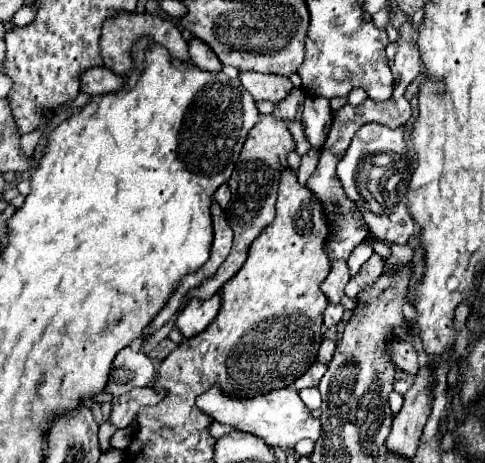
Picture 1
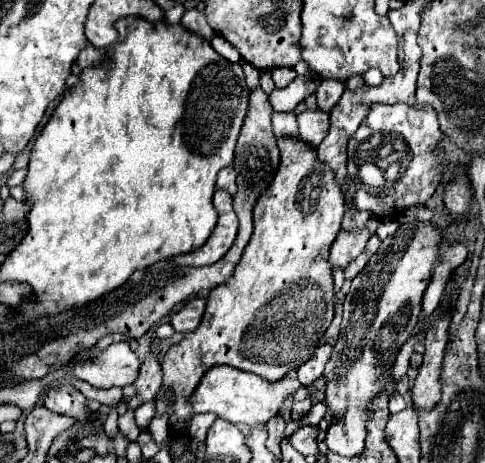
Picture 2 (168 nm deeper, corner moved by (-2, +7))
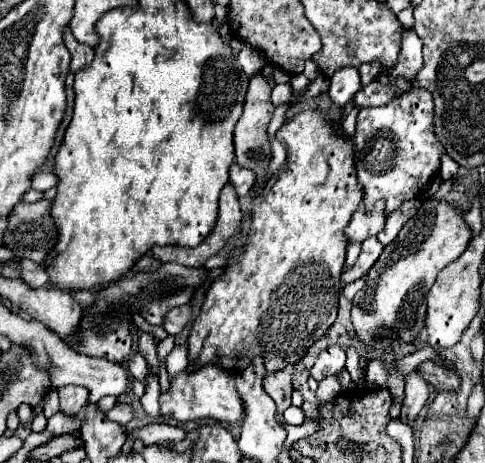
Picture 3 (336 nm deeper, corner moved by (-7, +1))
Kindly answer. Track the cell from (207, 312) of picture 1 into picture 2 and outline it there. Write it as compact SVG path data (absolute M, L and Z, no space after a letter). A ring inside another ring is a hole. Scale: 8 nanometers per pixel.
M196 297L188 301L178 313L174 313L170 323L178 333L190 333L200 325L204 309L206 309L206 297Z

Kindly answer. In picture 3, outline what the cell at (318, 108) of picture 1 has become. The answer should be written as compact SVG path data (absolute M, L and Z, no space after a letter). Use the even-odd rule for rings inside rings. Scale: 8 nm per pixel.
M343 67L343 71L337 71L331 77L331 85L329 85L329 97L337 103L337 105L347 105L355 93L359 91L361 81L359 81L359 71L355 67Z

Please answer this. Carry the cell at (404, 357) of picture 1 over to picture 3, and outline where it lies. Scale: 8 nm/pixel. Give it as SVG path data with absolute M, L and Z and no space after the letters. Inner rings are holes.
M425 361L417 369L439 391L457 391L459 385L461 385L461 377L457 373L447 371L447 369L443 369L441 365L437 365L433 361Z

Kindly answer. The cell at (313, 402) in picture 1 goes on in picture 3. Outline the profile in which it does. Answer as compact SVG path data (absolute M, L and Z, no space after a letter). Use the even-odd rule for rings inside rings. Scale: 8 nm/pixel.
M289 407L289 409L285 409L283 419L285 419L289 425L301 425L301 423L305 421L305 415L303 415L303 409L299 409L299 407Z

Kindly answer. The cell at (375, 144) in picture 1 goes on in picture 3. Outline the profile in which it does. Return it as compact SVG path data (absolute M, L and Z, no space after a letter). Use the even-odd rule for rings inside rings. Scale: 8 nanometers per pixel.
M421 87L413 89L411 93L399 99L393 99L383 107L363 107L357 117L357 131L353 141L355 141L357 175L365 187L363 203L369 209L377 199L385 199L387 213L397 209L403 201L413 199L431 181L431 175L437 175L441 167L441 155L445 153L433 133L433 97Z

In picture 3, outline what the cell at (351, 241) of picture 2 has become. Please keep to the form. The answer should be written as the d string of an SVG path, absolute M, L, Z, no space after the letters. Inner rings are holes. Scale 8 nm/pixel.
M379 199L373 205L371 213L367 213L367 209L363 205L359 205L345 229L345 235L349 237L349 241L365 241L367 237L377 235L385 227L385 217L387 215L385 215L383 199Z

